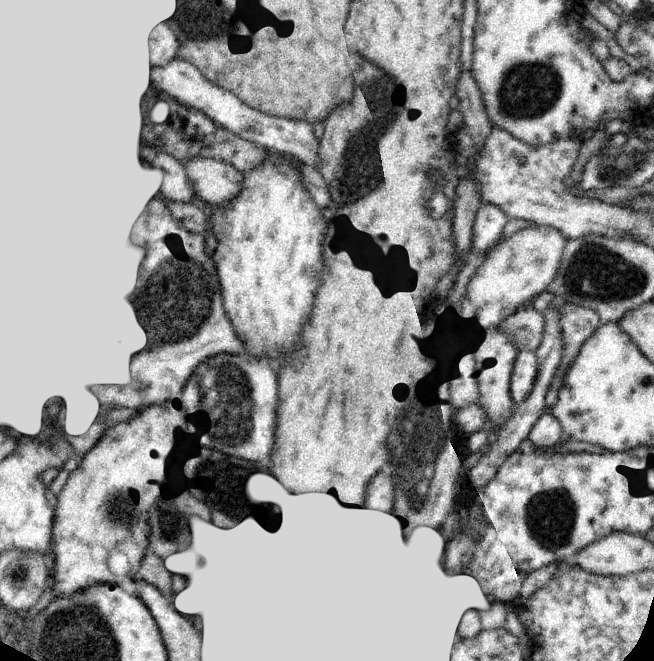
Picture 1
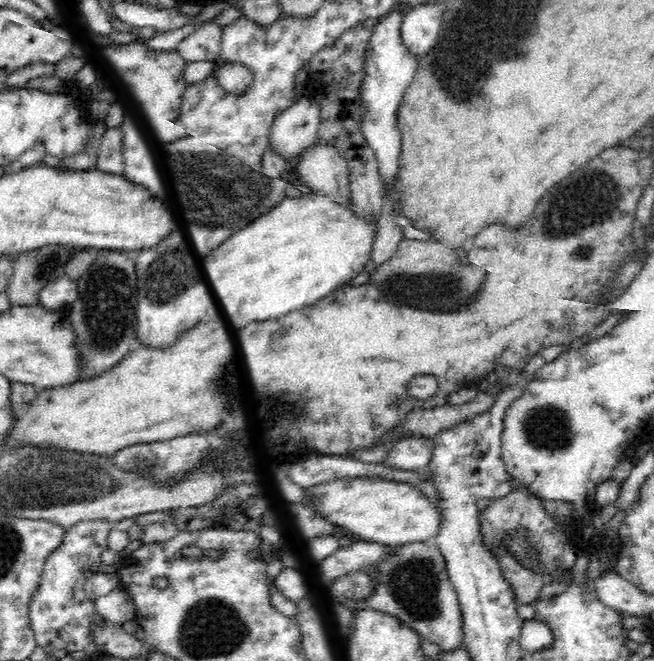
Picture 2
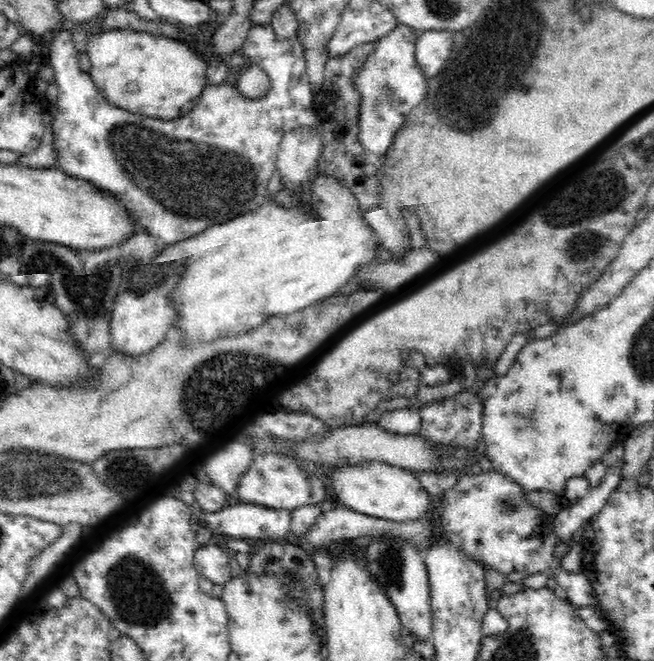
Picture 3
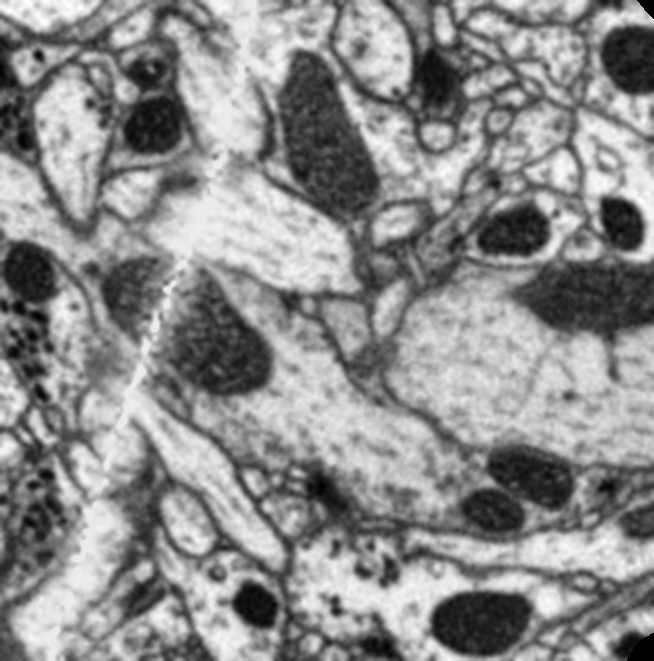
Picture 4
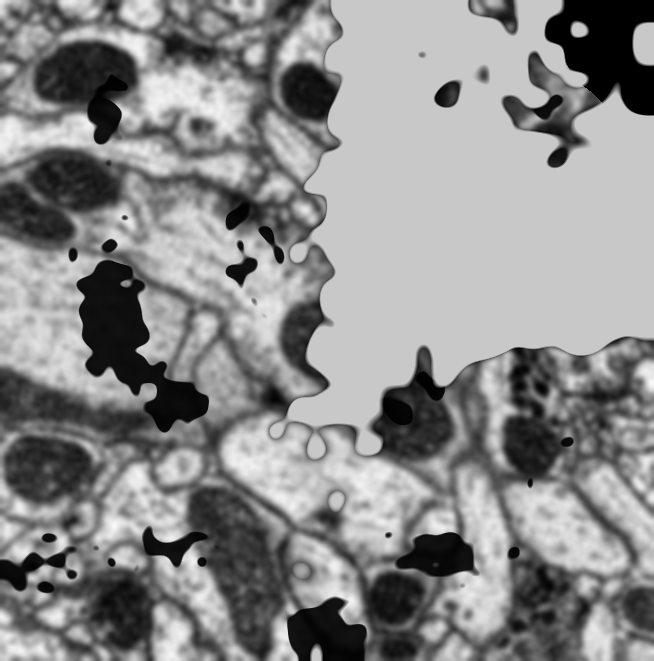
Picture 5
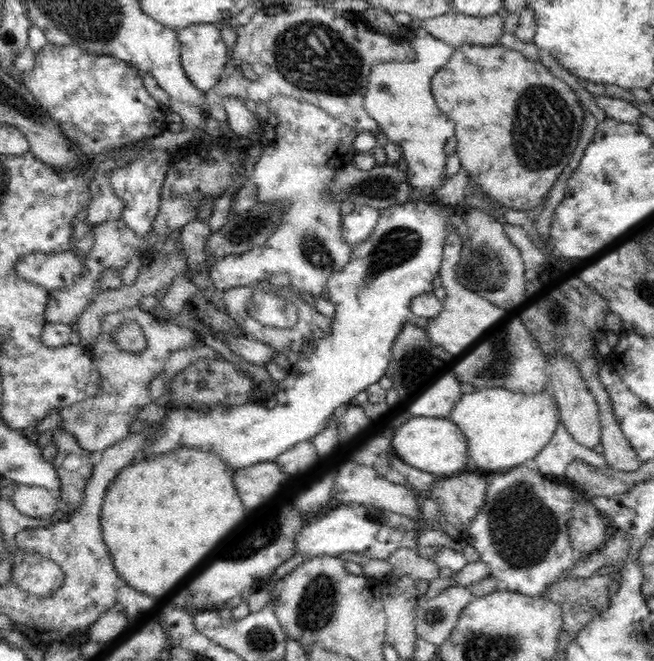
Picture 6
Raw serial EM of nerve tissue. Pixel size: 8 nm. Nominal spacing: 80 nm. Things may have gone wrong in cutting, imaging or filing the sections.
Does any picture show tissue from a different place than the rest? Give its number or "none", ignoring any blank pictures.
6

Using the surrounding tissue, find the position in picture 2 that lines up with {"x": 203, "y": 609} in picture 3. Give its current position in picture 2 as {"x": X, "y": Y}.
{"x": 279, "y": 630}

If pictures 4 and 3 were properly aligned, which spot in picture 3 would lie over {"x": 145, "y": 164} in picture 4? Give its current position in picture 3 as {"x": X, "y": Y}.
{"x": 110, "y": 301}

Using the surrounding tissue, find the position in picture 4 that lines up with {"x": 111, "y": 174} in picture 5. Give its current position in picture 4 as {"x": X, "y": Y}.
{"x": 452, "y": 523}

